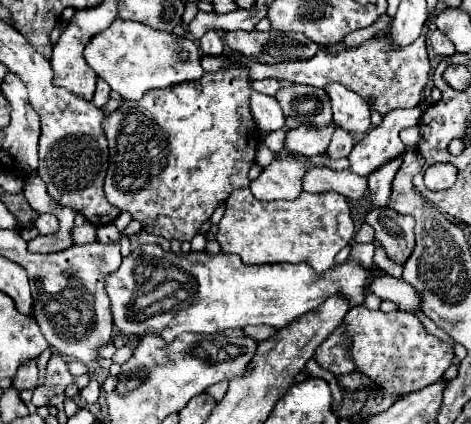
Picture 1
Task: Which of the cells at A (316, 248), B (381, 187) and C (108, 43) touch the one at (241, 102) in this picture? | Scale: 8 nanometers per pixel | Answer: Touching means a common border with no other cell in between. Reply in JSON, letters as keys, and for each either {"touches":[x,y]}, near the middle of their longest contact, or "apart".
{"A":{"touches":[236,189]},"B":"apart","C":{"touches":[164,87]}}

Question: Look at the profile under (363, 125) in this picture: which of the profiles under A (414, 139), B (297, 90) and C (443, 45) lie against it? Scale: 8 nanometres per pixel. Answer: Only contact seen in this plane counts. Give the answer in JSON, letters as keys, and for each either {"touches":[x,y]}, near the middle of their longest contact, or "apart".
{"A":"apart","B":{"touches":[331,105]},"C":"apart"}

